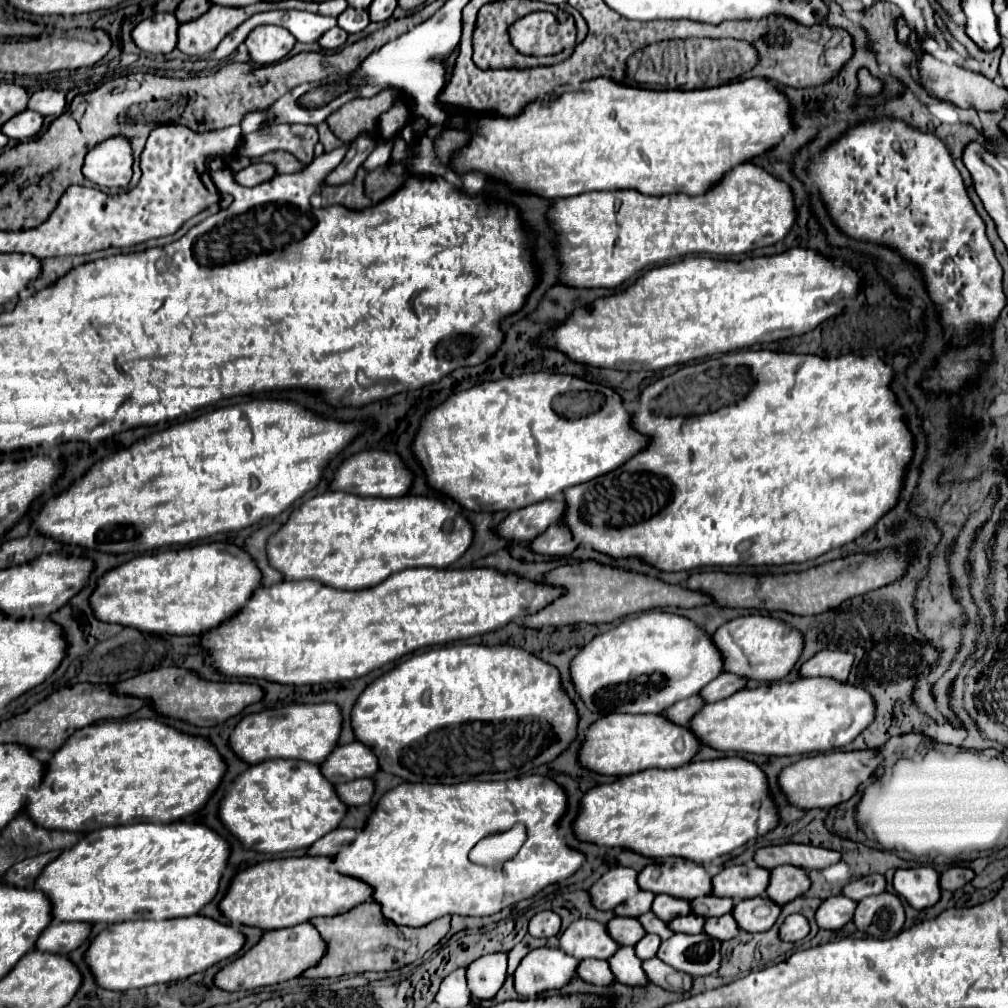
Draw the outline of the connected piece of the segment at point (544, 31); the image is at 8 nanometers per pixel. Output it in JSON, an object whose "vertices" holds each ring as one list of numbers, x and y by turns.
{"vertices":[[530,13,510,27,512,43,524,55,554,55,576,45,576,26,573,17,559,22,552,13]]}

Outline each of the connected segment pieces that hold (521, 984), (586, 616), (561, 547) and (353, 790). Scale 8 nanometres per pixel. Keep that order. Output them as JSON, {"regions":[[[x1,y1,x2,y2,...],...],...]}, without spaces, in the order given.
{"regions":[[[540,947,530,951,514,973,516,991,522,997,536,997,550,989,562,989,576,973,576,959,562,949]],[[584,561,578,565,566,565,566,567,556,567,542,575,540,579,544,585,548,583,550,587,562,587,564,595,554,599,548,607,538,611,536,615,528,615,524,619,524,627,538,629,546,625,576,625,576,623,612,623,624,615,656,609,656,607,698,607,698,605,708,605,710,597,702,593,688,591,680,585,666,585,662,581,654,581,652,577,622,571,616,567,606,567,598,565,594,561]],[[554,525,548,527,542,535,530,541,530,551,542,553,542,555,568,555,576,549,578,545,570,537,564,525]],[[358,779,344,785,336,785,336,795,346,805,366,805,372,799,374,793,374,781,372,779]]]}

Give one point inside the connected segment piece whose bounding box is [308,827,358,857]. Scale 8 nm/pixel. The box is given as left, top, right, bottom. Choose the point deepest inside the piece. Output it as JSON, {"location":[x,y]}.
{"location":[329,844]}

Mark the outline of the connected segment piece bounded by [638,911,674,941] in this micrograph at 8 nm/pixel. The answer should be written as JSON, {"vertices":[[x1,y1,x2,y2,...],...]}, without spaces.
{"vertices":[[652,911,640,915,638,921,642,923,642,927,644,927,646,933,654,933,654,935,658,935,662,941,664,941,664,939,670,939,670,937,674,935,674,933,668,929,668,925,666,925,662,919,658,919]]}

